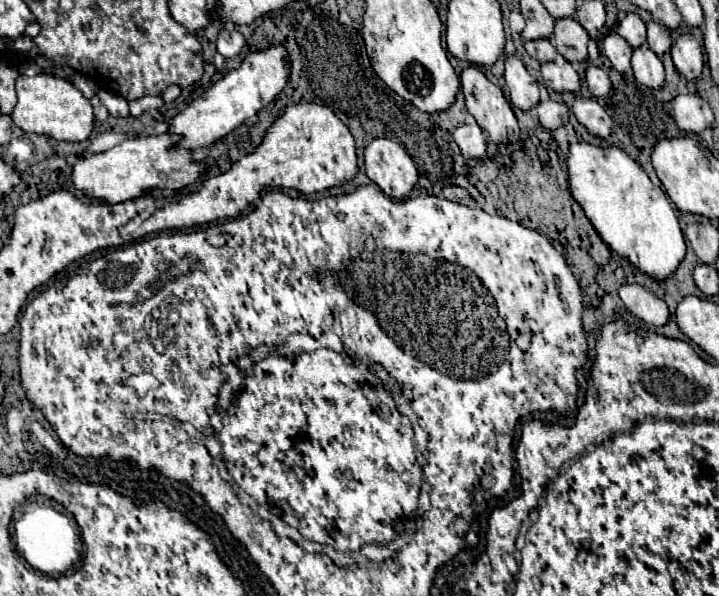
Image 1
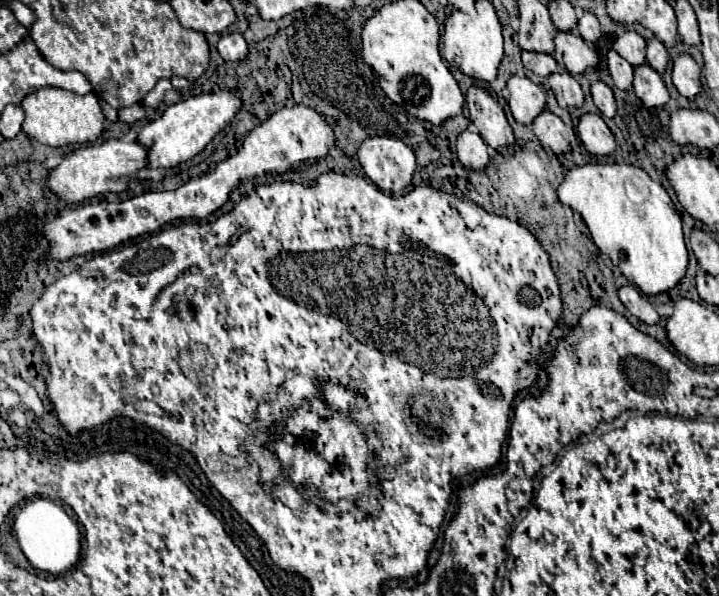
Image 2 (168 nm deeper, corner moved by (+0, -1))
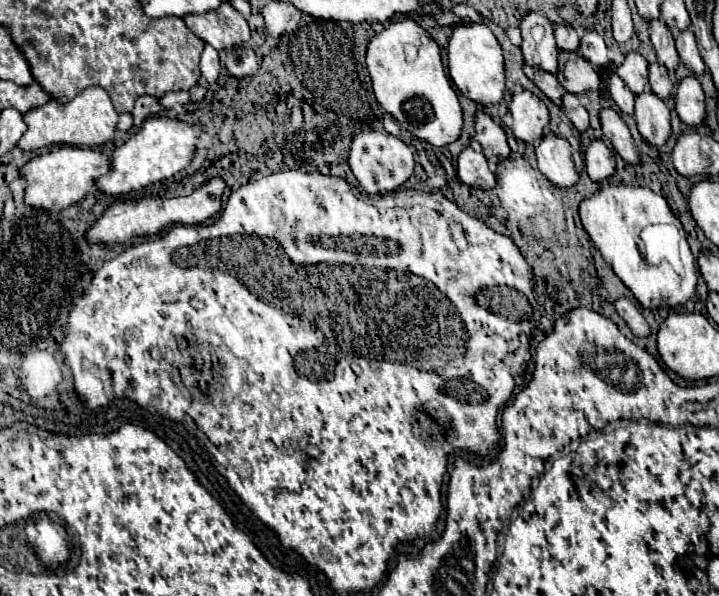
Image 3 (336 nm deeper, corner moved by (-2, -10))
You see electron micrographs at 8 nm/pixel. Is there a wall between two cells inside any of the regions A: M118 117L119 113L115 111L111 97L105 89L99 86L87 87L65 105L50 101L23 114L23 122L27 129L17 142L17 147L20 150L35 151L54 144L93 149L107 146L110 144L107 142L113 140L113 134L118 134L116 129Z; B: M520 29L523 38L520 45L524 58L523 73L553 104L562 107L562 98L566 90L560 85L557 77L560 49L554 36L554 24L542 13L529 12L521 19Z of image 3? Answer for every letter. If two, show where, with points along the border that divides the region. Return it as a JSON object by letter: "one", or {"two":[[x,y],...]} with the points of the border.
{"A":"one","B":{"two":[[524,64],[534,65],[556,76]]}}

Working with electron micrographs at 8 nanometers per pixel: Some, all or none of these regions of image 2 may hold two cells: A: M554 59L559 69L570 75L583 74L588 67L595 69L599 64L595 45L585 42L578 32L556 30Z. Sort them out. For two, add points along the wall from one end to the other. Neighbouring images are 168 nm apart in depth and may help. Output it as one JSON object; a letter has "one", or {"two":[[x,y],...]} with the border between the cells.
{"A":"one"}

